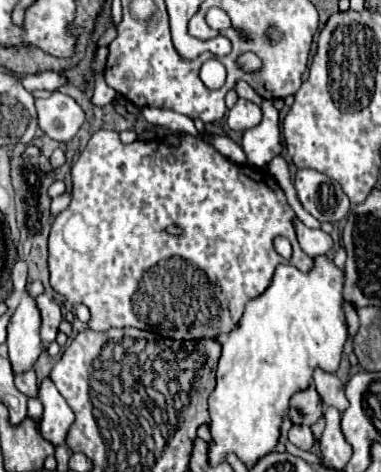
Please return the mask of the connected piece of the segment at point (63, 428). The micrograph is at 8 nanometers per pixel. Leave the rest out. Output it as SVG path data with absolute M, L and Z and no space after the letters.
M45 377L39 385L39 399L43 403L43 419L41 419L41 435L53 445L63 445L65 435L75 421L75 415L67 401L61 397L57 387Z

